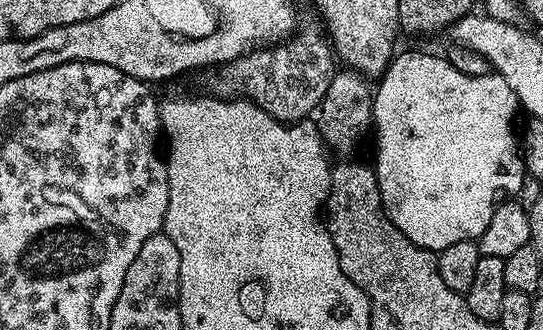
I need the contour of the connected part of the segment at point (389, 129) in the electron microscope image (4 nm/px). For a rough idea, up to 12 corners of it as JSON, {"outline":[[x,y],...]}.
{"outline":[[396,53],[374,87],[387,219],[474,242],[525,173],[513,88]]}

